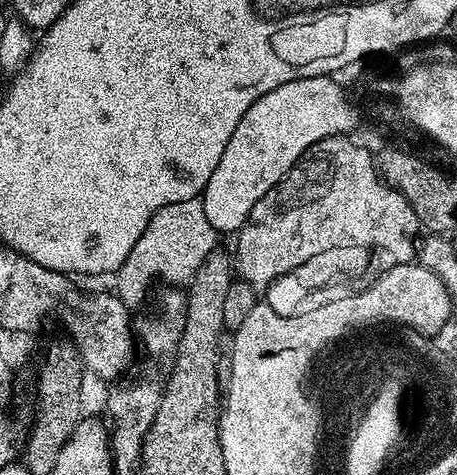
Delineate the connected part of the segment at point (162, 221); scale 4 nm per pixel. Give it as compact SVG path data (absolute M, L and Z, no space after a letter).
M201 198L189 199L188 201L172 202L162 206L156 214L150 218L148 227L140 235L140 240L133 245L131 253L115 272L116 288L115 294L126 307L137 309L146 299L152 283L156 279L164 280L165 284L178 285L189 282L196 269L203 263L204 257L217 246L216 238L218 232L209 224L205 216Z

